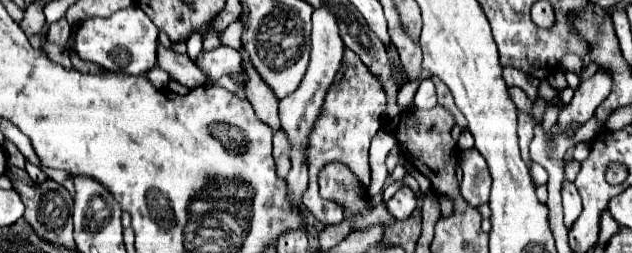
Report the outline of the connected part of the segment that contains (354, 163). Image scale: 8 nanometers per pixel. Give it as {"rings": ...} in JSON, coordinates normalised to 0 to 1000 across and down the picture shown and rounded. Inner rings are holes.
{"rings":[[[547,194],[541,273],[535,281],[535,296],[525,328],[525,352],[516,375],[513,439],[509,439],[509,455],[503,462],[503,478],[497,494],[497,518],[491,534],[491,581],[487,581],[491,731],[487,731],[487,755],[478,787],[478,802],[513,889],[532,889],[544,866],[541,818],[528,818],[528,802],[509,794],[509,779],[503,771],[503,676],[516,644],[541,636],[544,652],[551,652],[566,692],[570,723],[579,723],[579,739],[585,723],[585,565],[589,542],[606,498],[611,502],[611,486],[614,486],[611,368],[598,336],[601,328],[592,312],[592,296],[585,296],[585,281],[579,281],[579,261],[573,257],[573,241],[554,194]],[[547,320],[551,320],[551,336],[547,336]],[[554,320],[560,320],[560,336],[554,336]]]}

